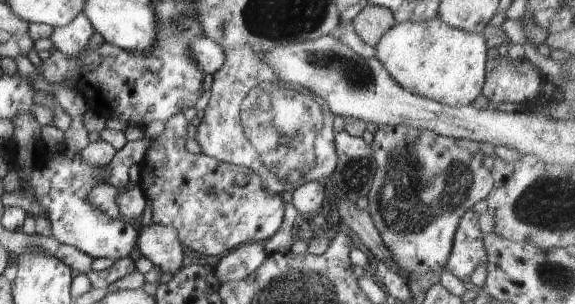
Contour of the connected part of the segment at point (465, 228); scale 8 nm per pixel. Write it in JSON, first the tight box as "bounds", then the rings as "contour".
{"bounds":[445,210,488,279],"contour":[[[466,210],[459,221],[445,270],[458,279],[470,277],[479,265],[486,265],[488,256],[483,246],[484,234],[480,231],[480,214]]]}

